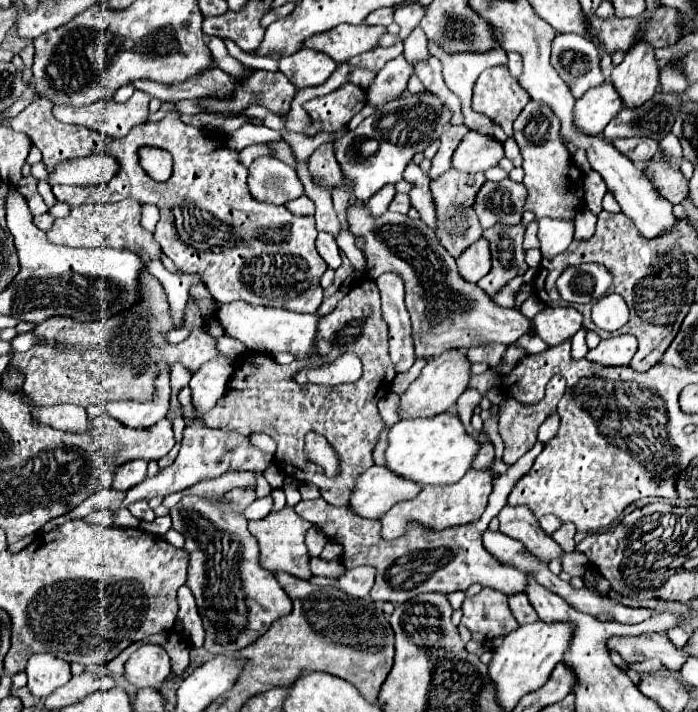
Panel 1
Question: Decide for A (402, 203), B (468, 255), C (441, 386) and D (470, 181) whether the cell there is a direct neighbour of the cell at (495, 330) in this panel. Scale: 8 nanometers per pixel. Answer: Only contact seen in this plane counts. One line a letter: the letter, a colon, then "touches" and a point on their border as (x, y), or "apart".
A: touches (397, 212)
B: touches (462, 274)
C: touches (444, 350)
D: touches (443, 245)

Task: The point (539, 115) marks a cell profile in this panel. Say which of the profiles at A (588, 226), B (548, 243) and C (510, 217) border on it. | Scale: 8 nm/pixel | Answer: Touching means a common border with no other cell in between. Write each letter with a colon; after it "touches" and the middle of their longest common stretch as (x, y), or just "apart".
A: touches (578, 213)
B: touches (557, 218)
C: touches (526, 195)

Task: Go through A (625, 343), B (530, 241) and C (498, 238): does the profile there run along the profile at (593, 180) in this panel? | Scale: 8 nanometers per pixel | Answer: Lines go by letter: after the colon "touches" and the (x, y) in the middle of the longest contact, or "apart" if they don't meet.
A: apart
B: apart
C: apart

